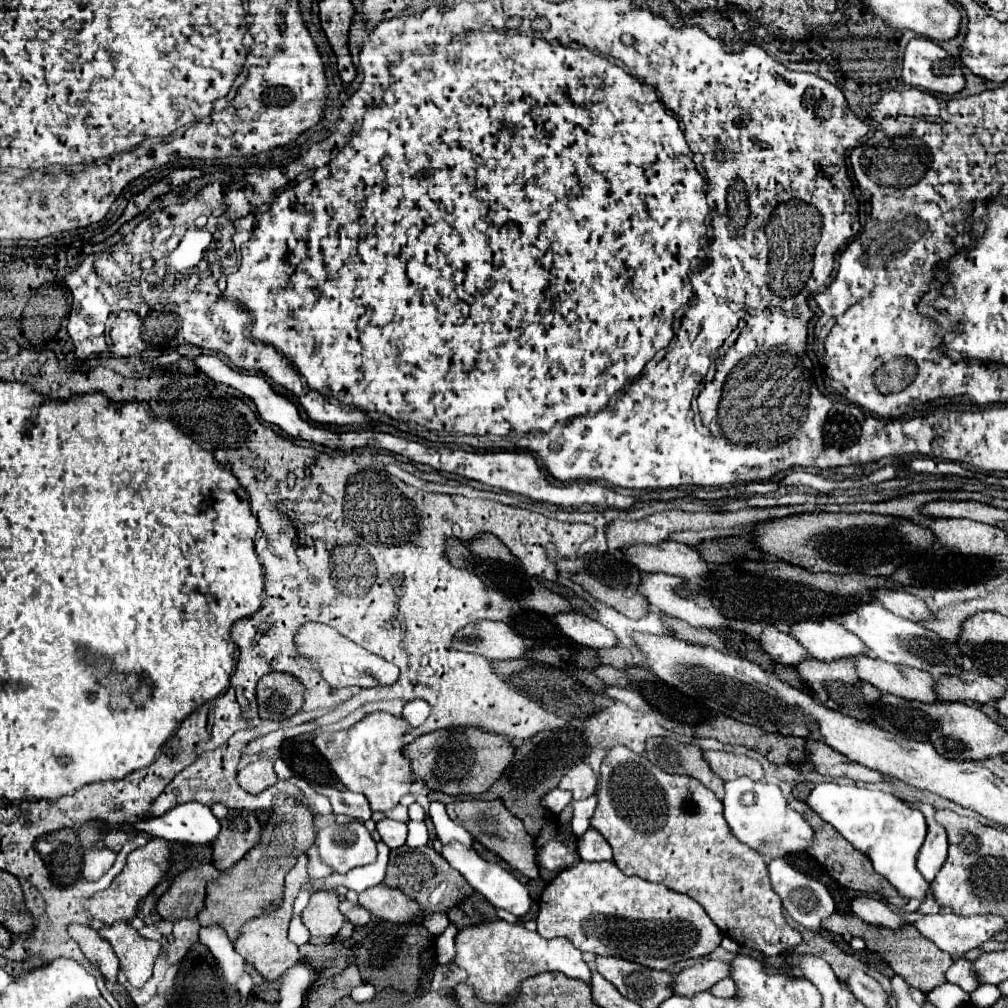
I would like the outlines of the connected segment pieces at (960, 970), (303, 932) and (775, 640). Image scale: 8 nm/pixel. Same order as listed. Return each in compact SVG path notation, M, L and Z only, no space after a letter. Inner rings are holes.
M957 959L957 961L949 967L949 971L947 971L947 981L959 985L959 987L961 987L963 991L967 991L967 993L971 993L971 991L975 991L975 989L979 987L979 981L977 981L977 977L975 977L975 973L973 973L973 963L967 961L967 959Z
M293 917L291 923L289 923L289 939L295 943L295 945L305 945L309 941L309 931L307 927L303 925L301 917Z
M767 625L761 631L757 641L759 641L761 649L765 649L765 653L773 661L783 663L783 665L797 665L807 657L805 649L801 645L797 645L797 641L791 635L777 631L775 625Z

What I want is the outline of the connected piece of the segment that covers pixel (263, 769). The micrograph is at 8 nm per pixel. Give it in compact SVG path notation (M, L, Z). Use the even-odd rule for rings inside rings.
M261 757L257 761L251 761L237 773L237 781L249 793L261 793L269 785L277 783L277 775L273 771L273 759Z

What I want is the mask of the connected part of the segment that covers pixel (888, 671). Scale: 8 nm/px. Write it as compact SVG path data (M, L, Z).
M857 655L853 659L859 679L875 685L883 693L891 693L905 699L917 699L923 703L937 701L937 695L933 693L935 679L921 669L907 665L893 665L865 655Z

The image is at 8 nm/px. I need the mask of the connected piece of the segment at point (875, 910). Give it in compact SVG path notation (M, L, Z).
M861 893L851 901L851 909L857 917L861 917L863 921L871 923L871 925L879 925L879 927L887 927L887 929L899 929L905 921L901 919L901 915L893 913L885 903Z

